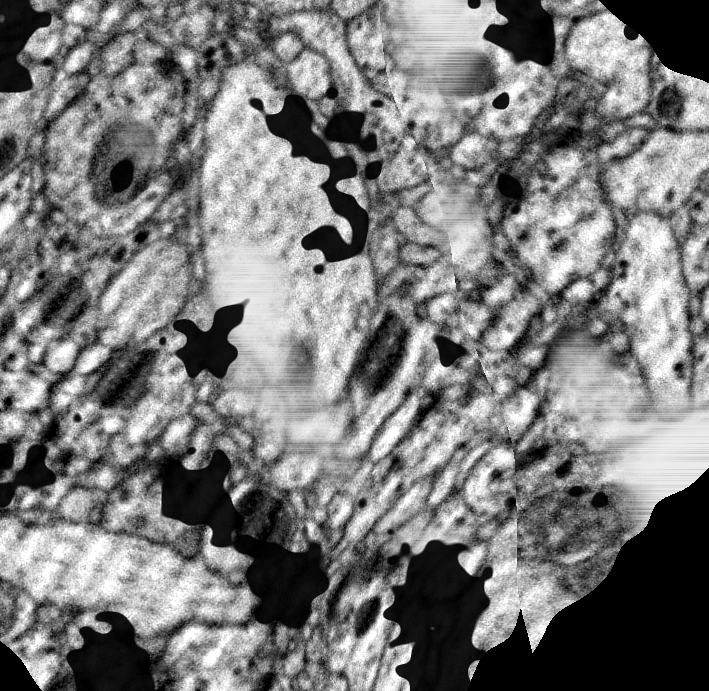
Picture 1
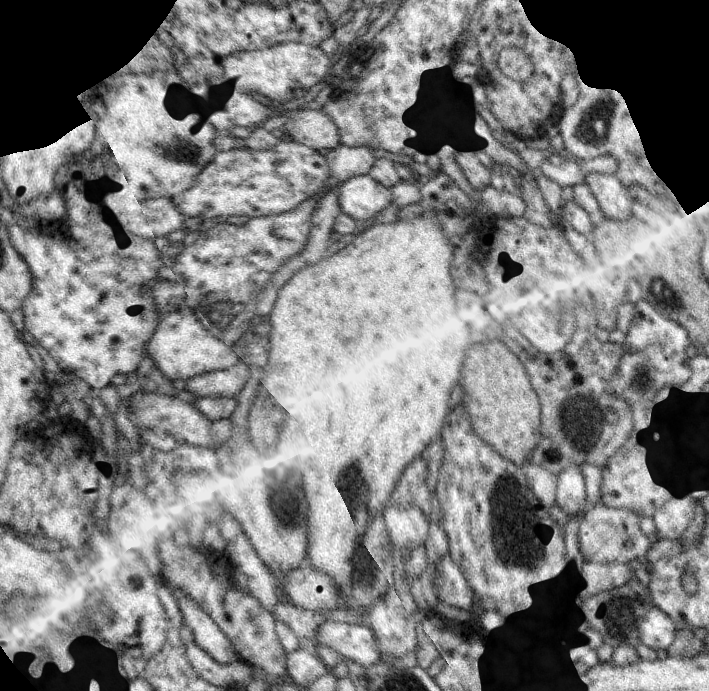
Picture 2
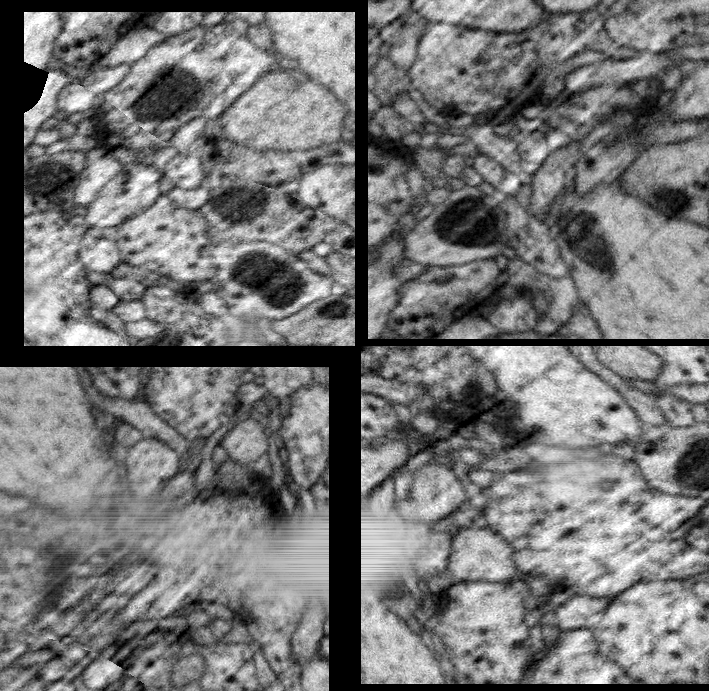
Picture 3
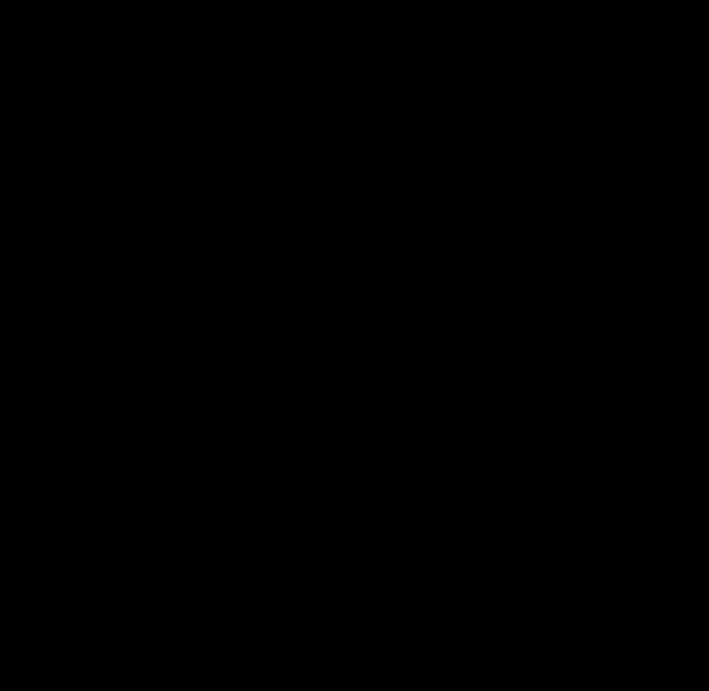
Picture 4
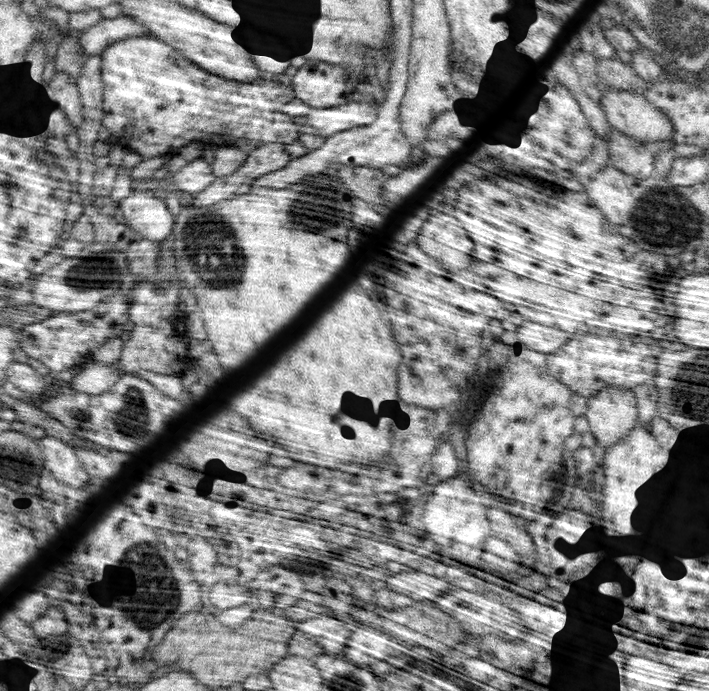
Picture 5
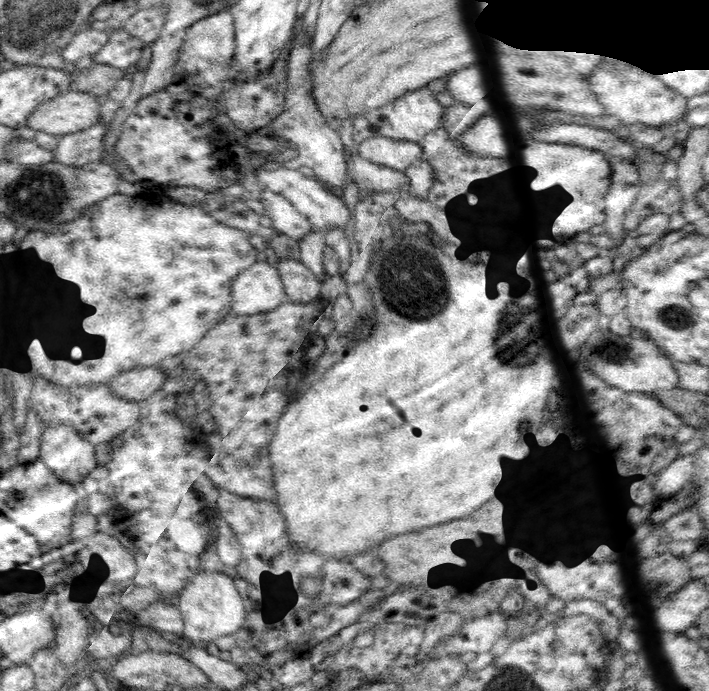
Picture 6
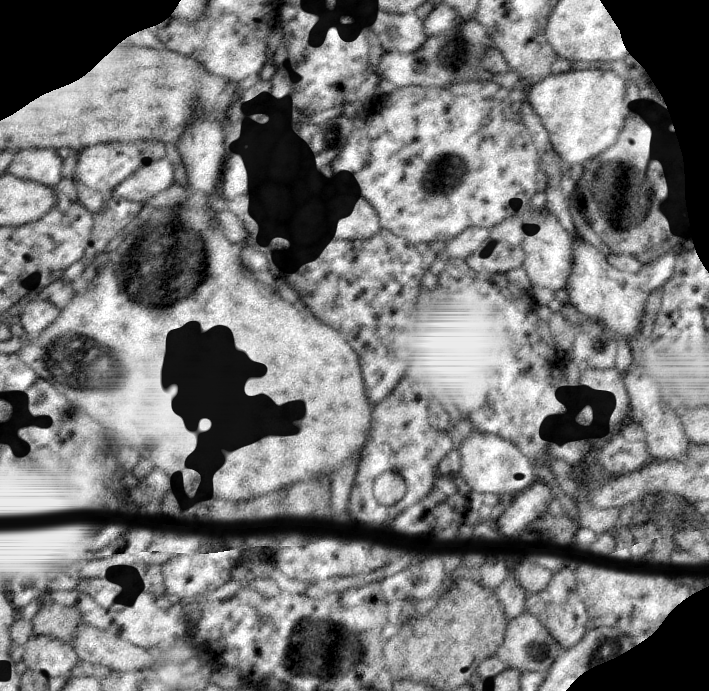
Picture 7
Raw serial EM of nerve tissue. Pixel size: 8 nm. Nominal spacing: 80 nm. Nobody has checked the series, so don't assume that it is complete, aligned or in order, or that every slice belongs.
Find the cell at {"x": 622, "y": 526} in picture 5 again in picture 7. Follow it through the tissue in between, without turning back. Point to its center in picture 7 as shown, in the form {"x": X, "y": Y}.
{"x": 595, "y": 287}

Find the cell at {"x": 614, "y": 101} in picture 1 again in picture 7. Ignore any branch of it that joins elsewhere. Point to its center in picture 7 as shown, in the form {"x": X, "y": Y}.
{"x": 585, "y": 112}

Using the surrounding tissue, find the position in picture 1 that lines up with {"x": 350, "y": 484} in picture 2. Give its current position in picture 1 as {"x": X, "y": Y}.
{"x": 301, "y": 374}

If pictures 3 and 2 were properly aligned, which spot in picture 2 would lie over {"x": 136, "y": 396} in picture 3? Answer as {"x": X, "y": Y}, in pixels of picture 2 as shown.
{"x": 303, "y": 222}

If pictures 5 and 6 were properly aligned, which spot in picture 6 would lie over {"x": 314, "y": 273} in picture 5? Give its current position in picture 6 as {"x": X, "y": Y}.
{"x": 418, "y": 360}

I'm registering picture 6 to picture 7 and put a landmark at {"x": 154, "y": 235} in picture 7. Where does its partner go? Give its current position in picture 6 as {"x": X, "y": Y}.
{"x": 396, "y": 241}

